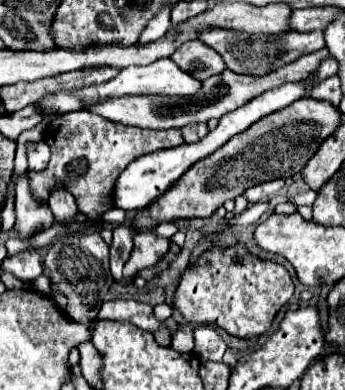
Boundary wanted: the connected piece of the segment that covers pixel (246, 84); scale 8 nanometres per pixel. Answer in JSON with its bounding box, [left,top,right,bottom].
[92,49,328,129]

